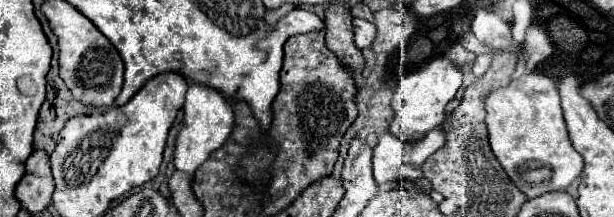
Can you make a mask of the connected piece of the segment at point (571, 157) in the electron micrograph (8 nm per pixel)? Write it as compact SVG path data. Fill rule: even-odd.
M533 72L513 80L509 86L489 92L489 96L485 96L485 124L491 152L527 198L537 198L543 190L565 190L575 178L579 178L583 158L577 150L573 150L559 104L559 90L549 76ZM549 170L555 176L545 176Z

